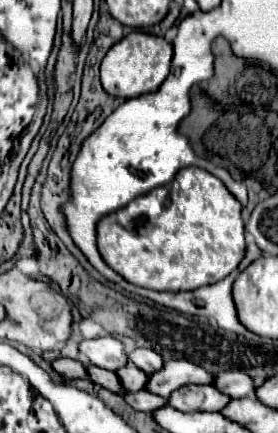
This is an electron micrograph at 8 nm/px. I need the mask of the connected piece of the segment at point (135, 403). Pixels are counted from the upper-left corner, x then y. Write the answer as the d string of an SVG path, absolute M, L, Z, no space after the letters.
M141 390L141 392L135 392L135 394L127 392L125 400L127 400L129 406L133 406L135 410L141 410L141 412L155 412L155 410L159 410L159 408L169 404L167 398L161 398L157 394L147 392L147 390Z

